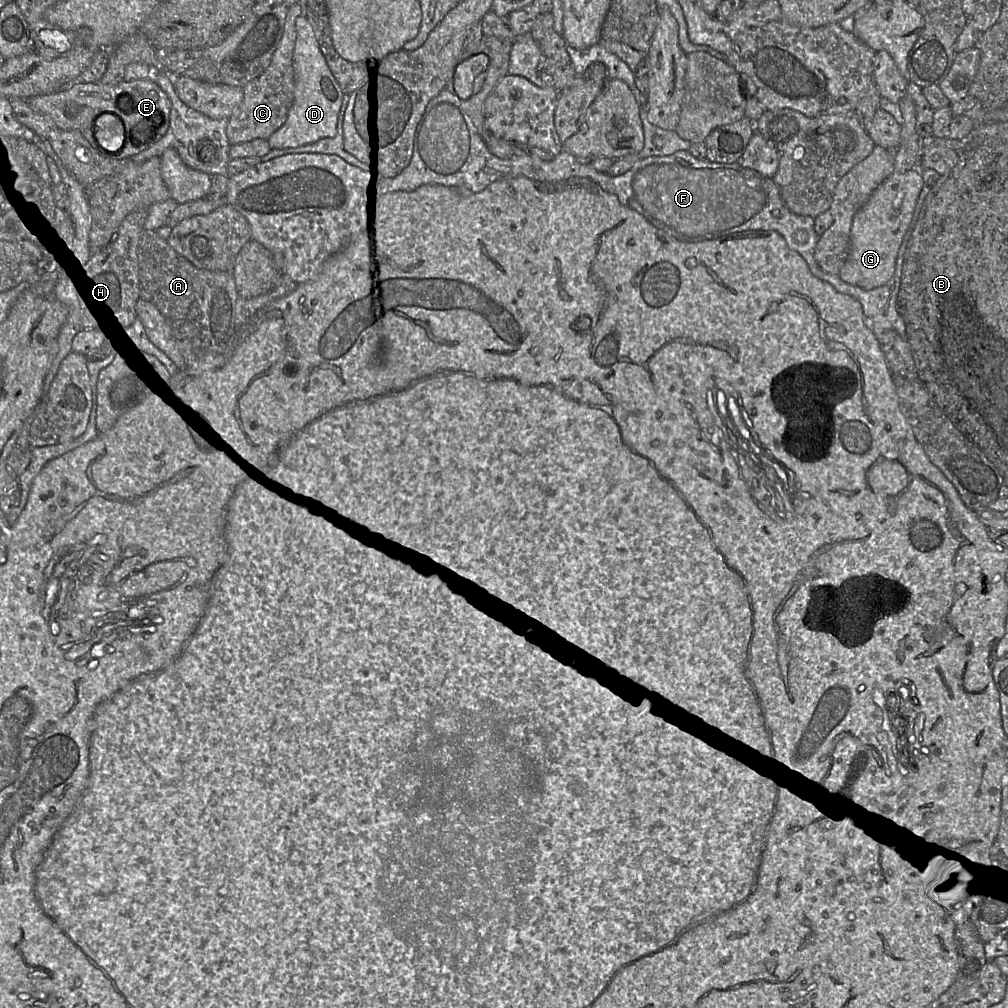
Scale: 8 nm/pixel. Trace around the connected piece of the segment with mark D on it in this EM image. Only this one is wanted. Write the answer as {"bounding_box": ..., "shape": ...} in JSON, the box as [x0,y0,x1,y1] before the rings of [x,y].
{"bounding_box":[268,16,344,149],"shape":[[[299,16],[295,27],[297,38],[293,52],[294,100],[285,123],[268,138],[271,149],[295,148],[334,137],[344,95],[327,65],[306,16]]]}

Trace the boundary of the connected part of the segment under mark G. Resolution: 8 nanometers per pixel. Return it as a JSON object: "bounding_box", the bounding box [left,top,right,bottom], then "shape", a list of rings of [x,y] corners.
{"bounding_box":[839,169,924,290],"shape":[[[910,169],[892,173],[855,213],[850,232],[850,252],[839,277],[846,283],[871,290],[888,283],[896,268],[898,250],[913,217],[924,185],[921,173]]]}

